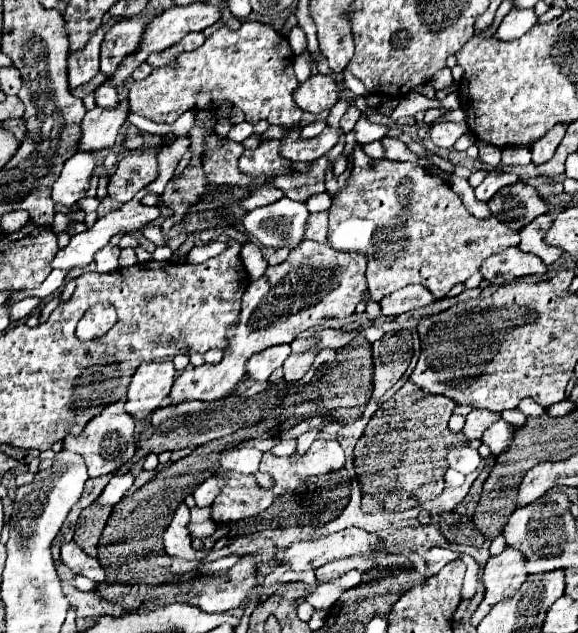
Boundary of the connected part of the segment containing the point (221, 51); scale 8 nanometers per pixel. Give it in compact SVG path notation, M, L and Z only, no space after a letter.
M244 21L236 31L220 27L204 41L204 45L182 53L176 67L154 69L144 81L134 83L128 93L130 113L142 115L156 123L174 123L176 117L188 109L216 109L220 103L228 101L242 109L246 121L250 123L266 119L272 125L284 125L292 129L292 133L282 139L282 157L290 161L316 161L328 149L332 149L344 133L338 127L327 126L314 138L306 141L300 139L300 131L294 127L300 121L302 109L298 109L292 99L292 91L298 87L292 63L294 53L288 45L288 39L272 25Z

